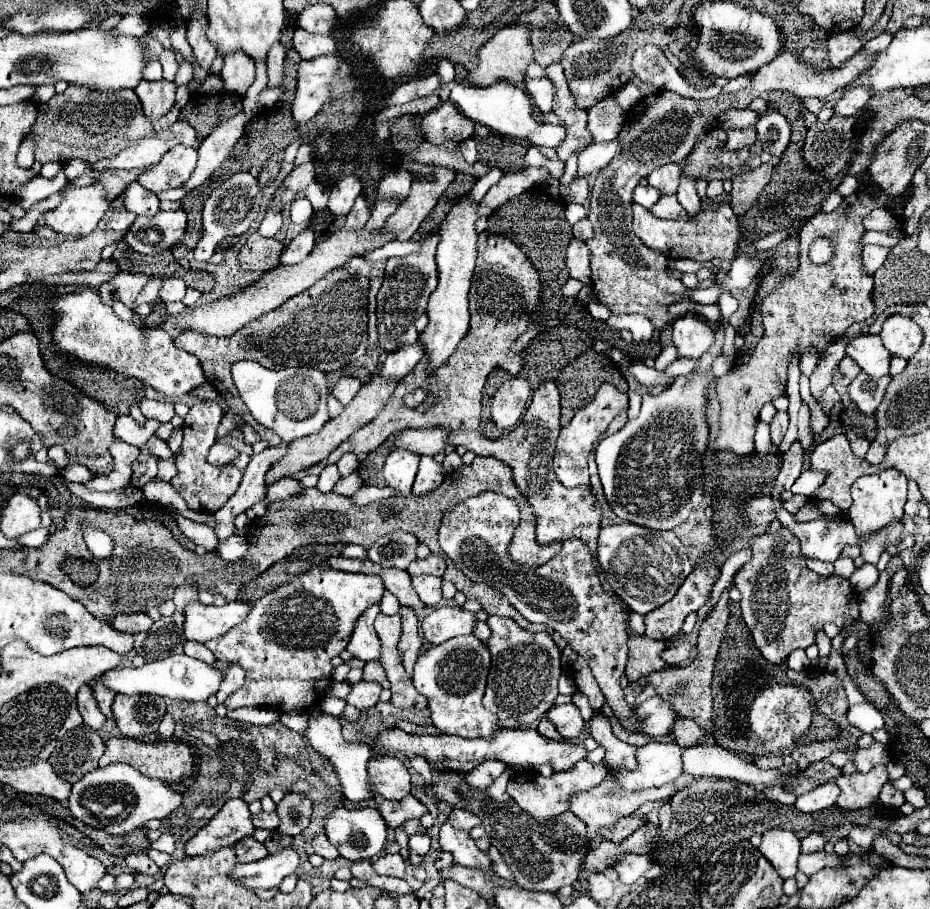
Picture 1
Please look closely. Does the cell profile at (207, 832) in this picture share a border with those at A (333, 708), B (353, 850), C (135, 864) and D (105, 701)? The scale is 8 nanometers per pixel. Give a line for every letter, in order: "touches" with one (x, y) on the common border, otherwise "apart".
A: apart
B: apart
C: apart
D: apart

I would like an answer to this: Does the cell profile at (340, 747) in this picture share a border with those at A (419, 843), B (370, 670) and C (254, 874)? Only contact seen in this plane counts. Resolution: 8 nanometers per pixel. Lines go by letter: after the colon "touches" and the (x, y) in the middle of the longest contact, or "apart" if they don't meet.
A: apart
B: apart
C: apart

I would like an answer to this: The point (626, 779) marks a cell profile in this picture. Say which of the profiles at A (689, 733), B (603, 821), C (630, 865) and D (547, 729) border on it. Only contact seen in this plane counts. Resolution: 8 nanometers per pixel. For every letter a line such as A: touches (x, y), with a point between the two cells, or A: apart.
A: touches (677, 744)
B: touches (634, 789)
C: apart
D: apart

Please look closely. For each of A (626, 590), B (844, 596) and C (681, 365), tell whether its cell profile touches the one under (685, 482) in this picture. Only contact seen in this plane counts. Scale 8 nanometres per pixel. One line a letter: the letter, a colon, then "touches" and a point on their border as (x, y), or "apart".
A: touches (646, 526)
B: apart
C: touches (685, 374)

